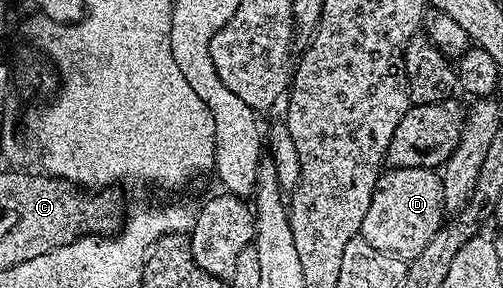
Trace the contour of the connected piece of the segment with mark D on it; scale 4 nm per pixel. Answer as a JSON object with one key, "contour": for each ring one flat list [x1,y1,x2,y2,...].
{"contour":[[423,166,388,169,379,175,373,200,369,200,369,212,365,212,365,220,361,220,359,237,381,252,410,260,419,255,429,240,433,240,444,221,443,185,435,170,427,170]]}

